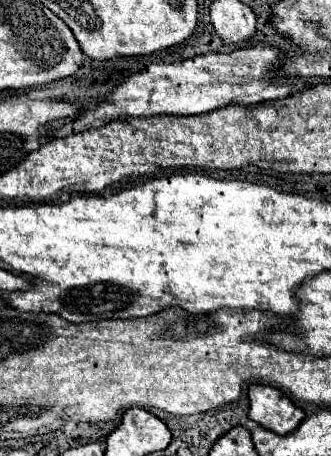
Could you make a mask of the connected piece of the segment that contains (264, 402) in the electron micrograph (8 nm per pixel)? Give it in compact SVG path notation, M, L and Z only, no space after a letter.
M251 385L249 399L249 419L277 435L291 433L305 419L305 413L299 407L295 407L293 401L275 387Z

